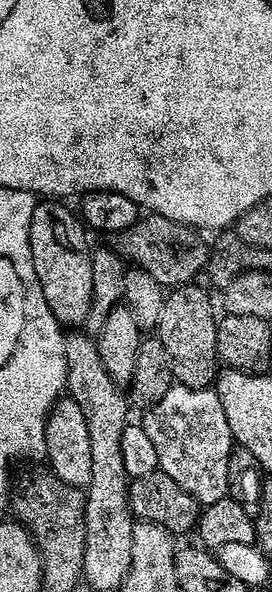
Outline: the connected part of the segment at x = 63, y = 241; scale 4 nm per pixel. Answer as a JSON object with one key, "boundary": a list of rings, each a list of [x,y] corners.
{"boundary":[[[44,198],[37,203],[28,227],[30,254],[38,282],[42,286],[42,294],[46,298],[46,306],[50,306],[56,321],[62,326],[80,326],[88,317],[92,305],[92,254],[85,225],[79,215],[73,209],[71,212],[64,204],[67,203],[56,198]]]}

